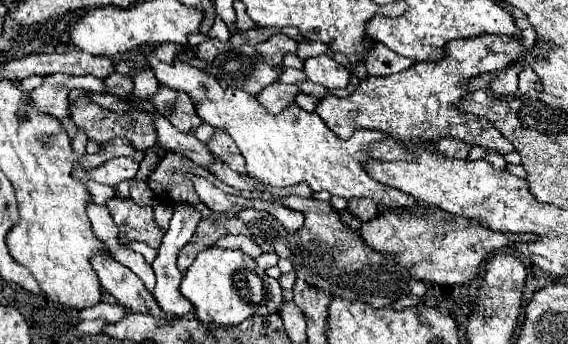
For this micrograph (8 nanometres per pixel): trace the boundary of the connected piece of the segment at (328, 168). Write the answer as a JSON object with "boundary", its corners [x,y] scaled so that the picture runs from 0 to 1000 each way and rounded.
{"boundary":[[[257,137],[257,172],[275,212],[275,230],[282,247],[292,247],[299,259],[324,265],[335,276],[335,288],[345,305],[349,340],[380,369],[398,381],[423,445],[433,462],[433,497],[437,509],[447,509],[454,526],[482,538],[482,544],[507,544],[521,532],[542,532],[553,555],[581,555],[585,567],[620,578],[620,573],[655,573],[669,613],[673,608],[697,608],[697,602],[718,602],[736,590],[722,567],[690,549],[683,538],[673,538],[648,515],[648,503],[634,480],[634,451],[644,439],[658,451],[662,462],[690,468],[690,462],[725,462],[725,451],[704,427],[697,427],[694,404],[673,392],[658,375],[630,375],[613,410],[602,410],[585,381],[577,381],[577,363],[549,323],[528,317],[521,299],[504,311],[496,328],[479,334],[472,317],[451,288],[451,276],[440,276],[423,259],[391,259],[380,224],[363,212],[359,201],[345,201],[317,172],[306,172],[303,189],[282,177],[271,154],[271,142]]]}

